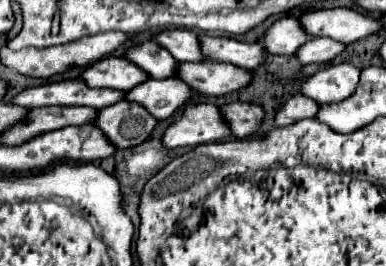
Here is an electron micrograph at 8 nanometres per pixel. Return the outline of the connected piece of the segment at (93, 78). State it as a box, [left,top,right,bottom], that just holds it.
[82,56,150,92]

